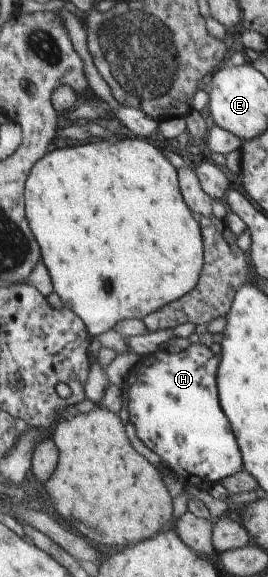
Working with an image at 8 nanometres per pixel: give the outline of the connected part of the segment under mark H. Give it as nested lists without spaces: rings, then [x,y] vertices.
[[[198,342],[178,353],[169,352],[164,347],[142,357],[122,387],[129,398],[129,420],[140,441],[157,454],[185,486],[194,489],[207,489],[212,484],[221,483],[241,472],[245,466],[238,437],[220,402],[218,370],[221,362],[219,355]]]

